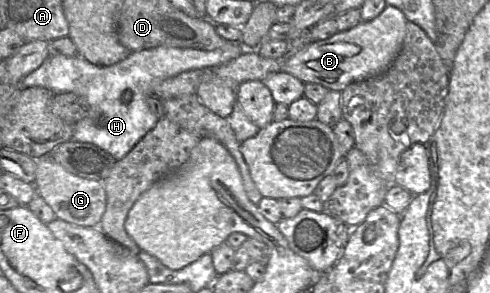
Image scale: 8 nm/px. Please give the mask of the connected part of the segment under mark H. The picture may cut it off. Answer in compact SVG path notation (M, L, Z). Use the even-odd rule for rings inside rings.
M230 41L213 51L159 46L131 52L124 60L111 66L97 66L80 55L49 56L39 68L22 79L19 87L43 87L55 94L75 93L86 98L89 112L73 125L73 140L92 143L118 161L158 122L159 118L150 110L147 98L156 94L156 86L161 81L189 70L214 68L236 59L244 51L240 42ZM125 91L132 92L128 103L122 100Z

